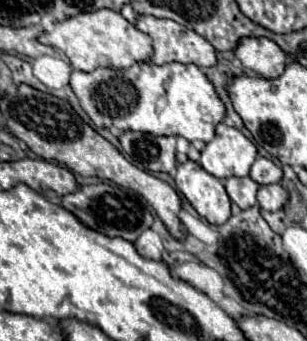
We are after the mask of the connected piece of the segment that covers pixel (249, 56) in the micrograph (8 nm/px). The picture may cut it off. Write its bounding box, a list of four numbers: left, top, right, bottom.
[235,37,287,79]

